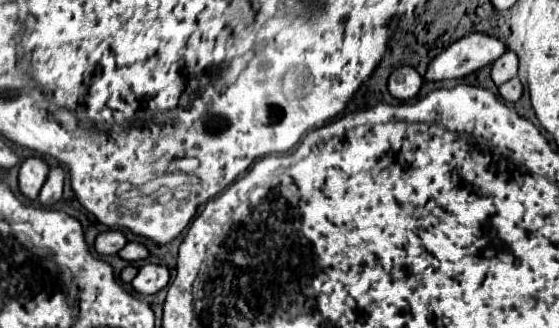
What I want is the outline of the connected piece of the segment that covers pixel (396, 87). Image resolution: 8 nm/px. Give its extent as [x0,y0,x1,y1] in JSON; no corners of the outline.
[388,65,422,101]

